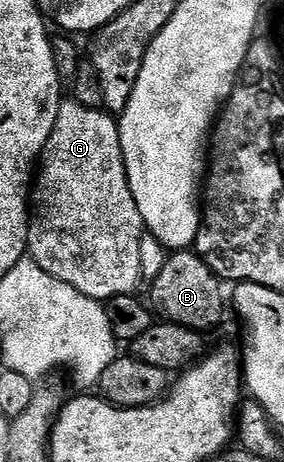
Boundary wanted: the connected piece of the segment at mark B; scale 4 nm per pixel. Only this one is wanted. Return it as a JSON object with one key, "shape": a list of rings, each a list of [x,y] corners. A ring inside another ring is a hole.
{"shape":[[[184,249],[168,256],[164,269],[161,269],[161,273],[150,284],[150,302],[159,303],[164,320],[193,328],[200,333],[208,333],[223,317],[221,286],[222,280],[209,269],[204,259],[194,250]]]}

